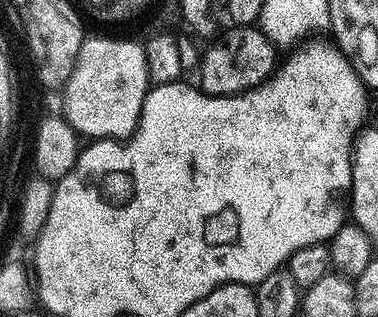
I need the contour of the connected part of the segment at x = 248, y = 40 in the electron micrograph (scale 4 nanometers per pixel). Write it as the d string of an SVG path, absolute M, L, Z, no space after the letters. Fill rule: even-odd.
M231 26L228 29L227 33L223 32L218 39L206 45L207 53L199 64L197 84L208 96L237 96L240 92L248 92L250 88L270 80L277 67L276 45L262 30L255 26Z

